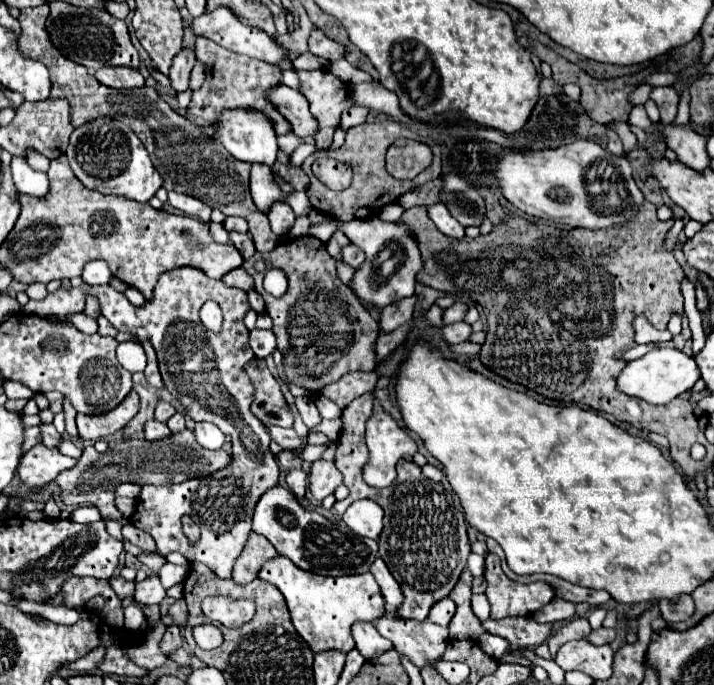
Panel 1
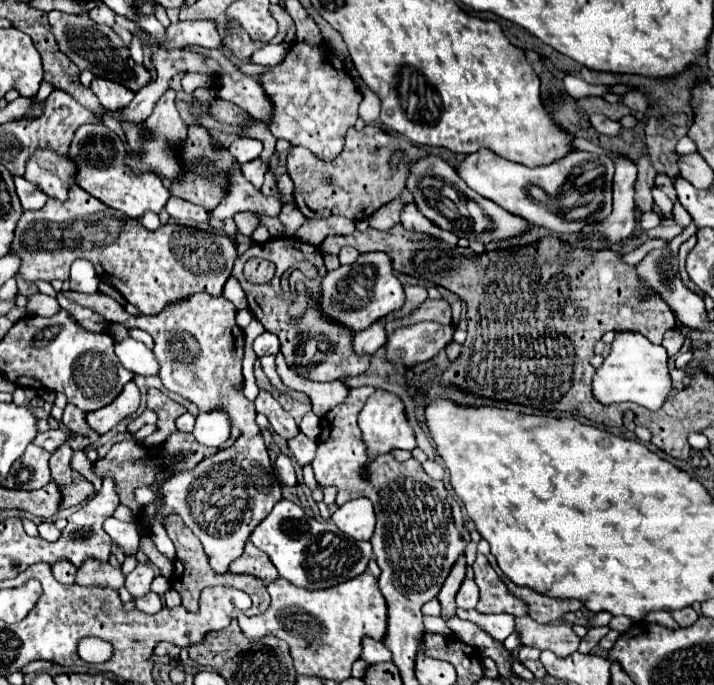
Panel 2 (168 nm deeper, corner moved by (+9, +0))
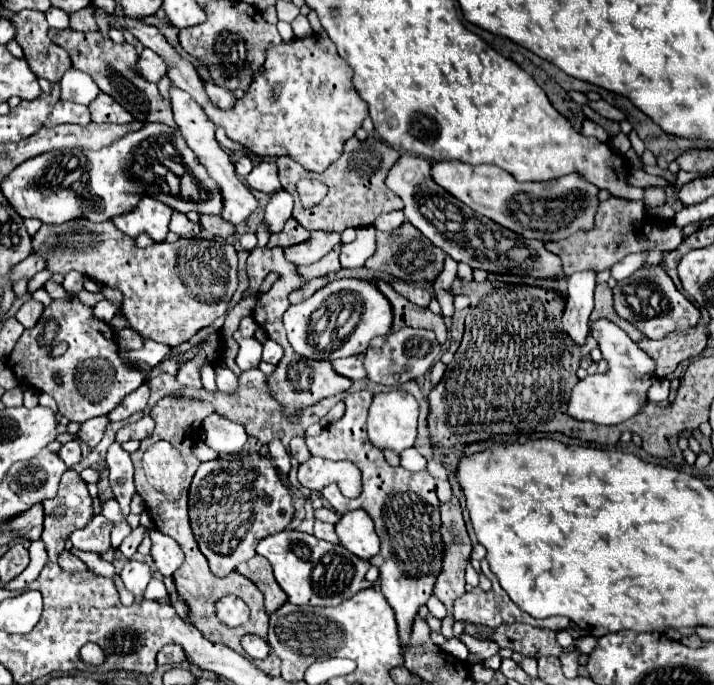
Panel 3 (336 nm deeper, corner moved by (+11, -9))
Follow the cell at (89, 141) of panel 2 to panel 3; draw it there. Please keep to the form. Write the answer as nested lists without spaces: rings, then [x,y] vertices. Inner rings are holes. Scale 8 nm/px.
[[[144,196],[136,204],[136,210],[120,214],[120,218],[112,218],[112,224],[132,238],[136,238],[140,232],[148,232],[154,238],[154,242],[164,242],[168,234],[170,214],[172,214],[170,206],[152,196]]]

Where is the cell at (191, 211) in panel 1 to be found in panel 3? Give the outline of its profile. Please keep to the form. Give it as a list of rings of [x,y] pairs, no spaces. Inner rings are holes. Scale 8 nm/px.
[[[172,212],[170,230],[176,232],[178,236],[184,236],[184,238],[192,238],[192,236],[200,234],[200,226],[196,222],[190,222],[182,212]]]

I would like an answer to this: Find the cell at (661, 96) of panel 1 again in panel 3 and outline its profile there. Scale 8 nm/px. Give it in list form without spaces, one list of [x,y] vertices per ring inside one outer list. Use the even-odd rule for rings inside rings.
[[[600,100],[600,102],[590,102],[590,108],[592,108],[592,110],[596,110],[598,114],[602,114],[602,116],[610,118],[610,120],[616,120],[616,122],[620,122],[620,120],[624,120],[624,118],[626,118],[626,114],[624,114],[622,110],[618,110],[616,106],[612,106],[612,104],[604,102],[604,100]]]

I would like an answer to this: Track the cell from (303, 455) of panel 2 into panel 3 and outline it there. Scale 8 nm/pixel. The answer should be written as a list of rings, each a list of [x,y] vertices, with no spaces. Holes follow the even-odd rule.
[[[312,456],[298,466],[298,480],[310,490],[322,490],[328,484],[338,484],[340,492],[348,498],[360,494],[360,470],[352,462],[334,462]]]

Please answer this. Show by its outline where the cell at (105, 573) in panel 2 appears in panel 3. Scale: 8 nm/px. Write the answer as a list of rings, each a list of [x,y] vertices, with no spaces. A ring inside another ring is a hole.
[[[62,552],[62,556],[58,558],[58,564],[60,564],[60,568],[62,570],[68,570],[70,574],[76,574],[76,572],[92,572],[78,556],[74,556],[74,554],[70,554],[70,552]]]

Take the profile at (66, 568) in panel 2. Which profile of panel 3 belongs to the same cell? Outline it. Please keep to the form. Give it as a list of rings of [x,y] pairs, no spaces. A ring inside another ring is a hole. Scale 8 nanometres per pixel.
[[[66,470],[62,474],[56,498],[44,500],[42,504],[44,504],[44,512],[46,512],[42,540],[46,544],[48,558],[52,562],[56,562],[56,556],[60,556],[64,552],[64,542],[70,536],[70,532],[74,532],[80,526],[86,526],[86,522],[92,518],[92,498],[90,498],[90,494],[86,490],[86,482],[80,478],[80,474],[76,470]]]

